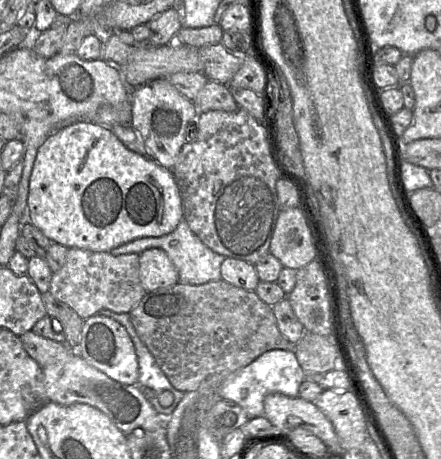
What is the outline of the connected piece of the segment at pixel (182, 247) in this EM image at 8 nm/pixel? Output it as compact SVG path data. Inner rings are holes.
M182 219L176 229L160 237L142 237L113 248L109 253L114 256L128 253L140 254L150 248L160 248L164 250L171 262L176 267L179 274L179 282L182 284L201 285L211 281L221 279L221 264L226 259L208 248L190 229L188 223Z

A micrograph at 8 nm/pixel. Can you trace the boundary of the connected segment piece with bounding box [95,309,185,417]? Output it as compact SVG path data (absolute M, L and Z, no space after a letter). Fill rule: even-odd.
M101 309L98 310L95 315L102 315L113 318L126 328L134 343L138 358L139 379L137 385L147 386L156 392L170 391L173 394L173 403L168 407L162 407L156 396L154 396L155 400L150 400L150 403L157 412L165 415L166 417L169 417L177 407L178 403L184 397L185 392L174 388L166 375L159 368L152 354L143 343L143 341L139 338L134 326L130 321L129 313L116 313L108 309Z

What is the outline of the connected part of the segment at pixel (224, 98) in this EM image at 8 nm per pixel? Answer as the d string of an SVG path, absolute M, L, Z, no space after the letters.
M209 80L193 100L199 112L222 110L237 111L240 107L235 101L228 85Z

